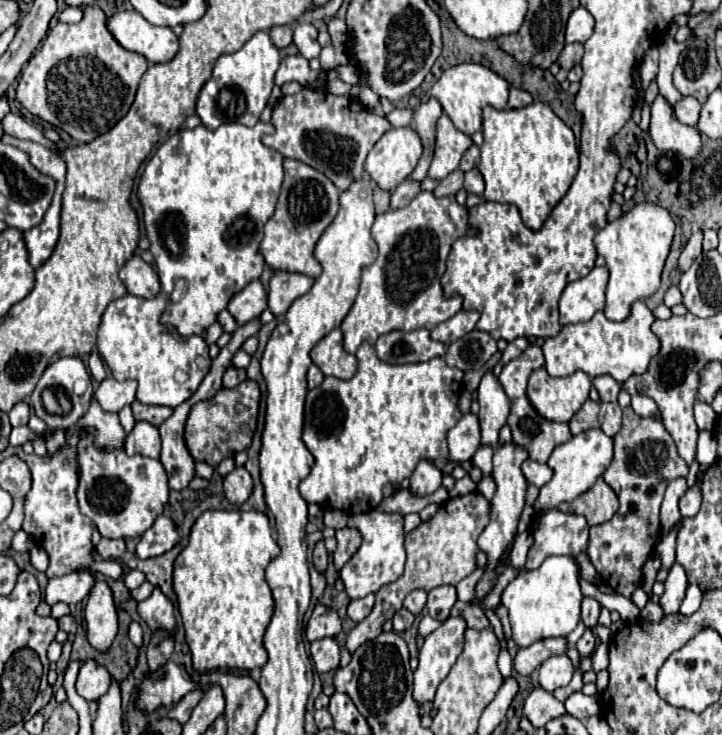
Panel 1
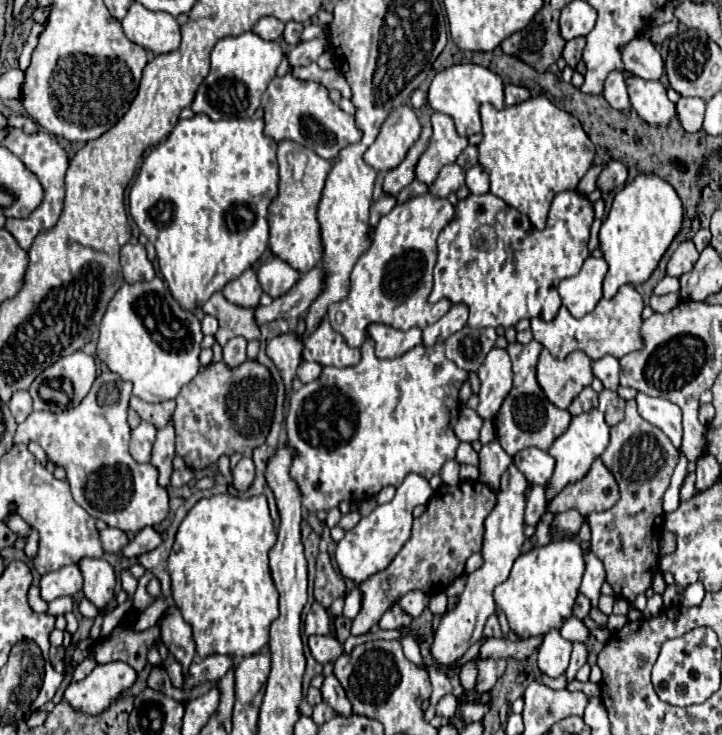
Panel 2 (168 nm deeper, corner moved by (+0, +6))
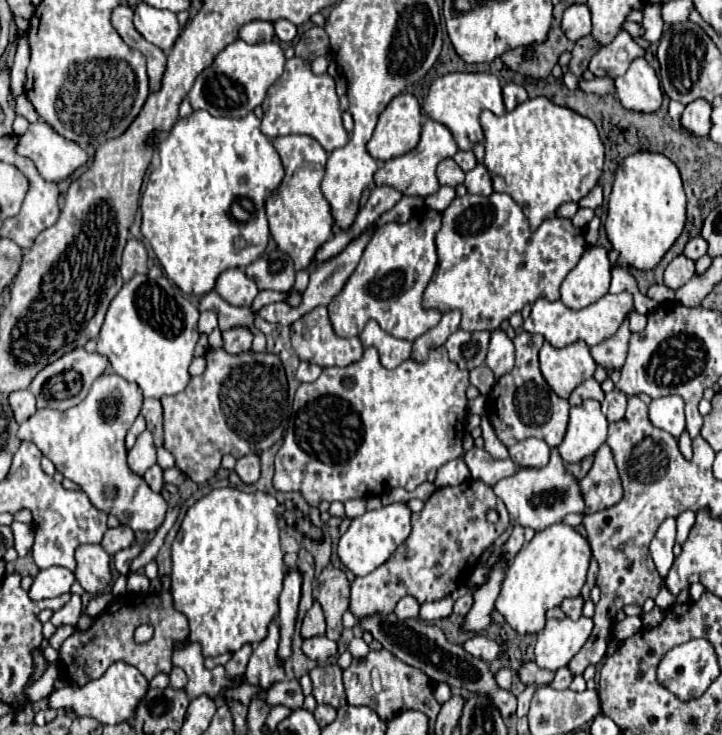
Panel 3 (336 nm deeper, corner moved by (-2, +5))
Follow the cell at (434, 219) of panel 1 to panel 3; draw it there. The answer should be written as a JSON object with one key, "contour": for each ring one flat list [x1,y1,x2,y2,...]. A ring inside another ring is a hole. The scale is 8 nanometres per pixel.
{"contour":[[425,207,407,223,393,221,375,231,343,291,327,305,331,325,339,337,357,337,365,323,375,319,393,337,415,341,441,321,439,311,421,305,421,295,437,267,437,229,441,229,441,213]]}

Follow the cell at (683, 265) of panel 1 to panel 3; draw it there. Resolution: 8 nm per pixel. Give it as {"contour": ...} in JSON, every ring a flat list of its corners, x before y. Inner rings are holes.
{"contour":[[677,255,665,269,665,285,671,289,679,289,695,275,695,261,685,255]]}

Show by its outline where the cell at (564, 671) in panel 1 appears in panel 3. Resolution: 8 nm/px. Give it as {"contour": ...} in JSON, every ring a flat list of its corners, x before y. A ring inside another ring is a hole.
{"contour":[[581,616,579,621,571,621,569,617,563,621,549,619,545,629,537,635,535,663,549,671,567,667,589,639,591,629,593,619,585,616]]}

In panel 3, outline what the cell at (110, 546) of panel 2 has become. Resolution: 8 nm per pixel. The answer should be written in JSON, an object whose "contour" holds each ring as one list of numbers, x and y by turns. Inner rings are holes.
{"contour":[[119,525,115,529,107,529,107,533,105,533,103,541,101,541,101,547,109,555,115,555,117,551,127,549,131,543,133,543,133,531,127,525]]}

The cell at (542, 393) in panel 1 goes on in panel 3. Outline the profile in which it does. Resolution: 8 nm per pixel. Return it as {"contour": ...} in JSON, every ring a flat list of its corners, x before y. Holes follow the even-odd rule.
{"contour":[[545,341,539,351,539,363,545,381,563,399,567,399,581,381,593,377,597,369,589,347,583,341,571,343,563,349,555,349]]}

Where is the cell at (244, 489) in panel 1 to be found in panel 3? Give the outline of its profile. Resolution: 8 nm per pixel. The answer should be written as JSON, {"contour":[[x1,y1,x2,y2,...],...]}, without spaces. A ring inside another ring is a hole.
{"contour":[[249,453,241,459,237,459,237,465,235,465,235,473,241,477,243,483,255,483,259,479,259,455,257,453]]}

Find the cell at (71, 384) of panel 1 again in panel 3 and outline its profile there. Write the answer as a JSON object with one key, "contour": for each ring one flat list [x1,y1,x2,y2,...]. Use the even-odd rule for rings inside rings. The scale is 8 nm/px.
{"contour":[[79,347,79,349,73,349,71,353,63,355,61,359,49,363,43,371,39,371,37,377,33,379,33,383,29,385,29,391,37,397,37,407,69,409,69,407,73,407,73,405,77,405,77,403,81,403,81,401,85,399,85,395,87,395,87,391,89,391,89,387,91,387,91,383,105,371,107,365,109,365,107,357,103,357,103,355,99,355,99,353,87,353,83,347],[69,369,73,369,73,371,77,371,77,373,81,375,81,379,83,379,81,391,79,391,75,397,69,397,69,399,65,399,65,401,45,399,43,393,41,393,41,391,43,391,43,385,45,385,51,377,55,377,55,375,59,375,59,373,65,373,65,371,69,371]]}

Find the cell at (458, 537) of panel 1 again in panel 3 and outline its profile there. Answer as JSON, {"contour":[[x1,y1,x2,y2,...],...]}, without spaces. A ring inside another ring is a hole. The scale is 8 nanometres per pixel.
{"contour":[[467,479,467,483,463,483,463,485,437,489,425,501,423,511,413,513,411,523,413,523,413,531,411,531,409,539,403,543,403,547,409,553,393,553,387,563,383,563,381,567,377,567,375,571,371,571,365,577,355,577,355,581,351,583,351,605,349,605,349,609,357,619,365,619,371,615,381,615,381,613,385,613,385,615,393,613,397,601,405,595,413,595,419,603,427,603,427,601,447,597,457,587,465,585,467,579,471,577,473,569,477,567,477,561,479,561,479,555,483,553,483,549,489,547,501,533,507,531,509,513,505,509,505,503,493,493,493,489,489,485,485,485,483,481],[491,509,495,509,499,513,497,523,487,521,487,511,491,511]]}

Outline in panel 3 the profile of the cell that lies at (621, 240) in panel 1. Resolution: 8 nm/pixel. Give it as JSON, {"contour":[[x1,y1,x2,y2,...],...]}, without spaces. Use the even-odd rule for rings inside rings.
{"contour":[[657,153,629,155,617,169,605,219,607,239,617,251,615,267,635,267,641,271,653,269,681,235,683,227,685,191,675,163]]}

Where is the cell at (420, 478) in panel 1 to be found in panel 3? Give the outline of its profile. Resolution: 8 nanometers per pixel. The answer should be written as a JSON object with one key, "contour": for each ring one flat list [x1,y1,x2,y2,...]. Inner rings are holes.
{"contour":[[405,501,401,503,391,503,373,511,367,511,361,517,355,517,351,521,351,527,347,533,341,537,337,553,341,563,355,575,367,575,379,565,383,565,393,551,409,537,411,533,411,509]]}

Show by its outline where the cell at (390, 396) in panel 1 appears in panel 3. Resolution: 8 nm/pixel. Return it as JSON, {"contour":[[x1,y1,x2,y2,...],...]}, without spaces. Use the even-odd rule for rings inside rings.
{"contour":[[369,347,353,365,323,369,317,381,301,383,295,393,287,433,275,457,275,489,297,491,309,507,319,507,321,501,369,499,395,487,415,491,421,483,435,481,435,473,443,463,463,455,467,387,469,371,453,365,445,347,431,349,425,363,407,359,395,369,385,369,379,363,377,349]]}

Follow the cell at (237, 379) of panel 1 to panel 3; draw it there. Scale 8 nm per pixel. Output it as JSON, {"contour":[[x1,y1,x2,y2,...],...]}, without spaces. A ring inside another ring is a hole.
{"contour":[[235,327,235,329,229,329,223,333,223,341,225,341,225,351,231,353,231,355,237,355,237,353,245,353,245,351,251,351,251,341,253,341,253,333,249,329,243,329,243,327]]}

